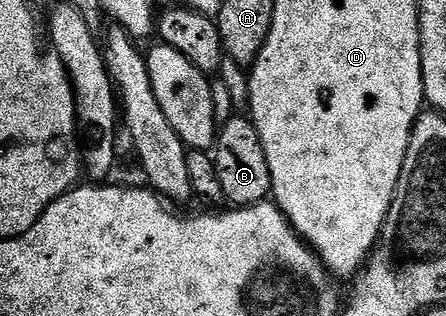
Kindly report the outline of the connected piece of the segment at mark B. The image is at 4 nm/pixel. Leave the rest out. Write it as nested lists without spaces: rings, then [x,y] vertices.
[[[232,115],[228,121],[219,125],[214,145],[214,159],[218,170],[218,182],[229,205],[263,204],[271,197],[270,162],[266,162],[266,150],[262,150],[262,138],[258,138],[258,130],[247,115]]]

